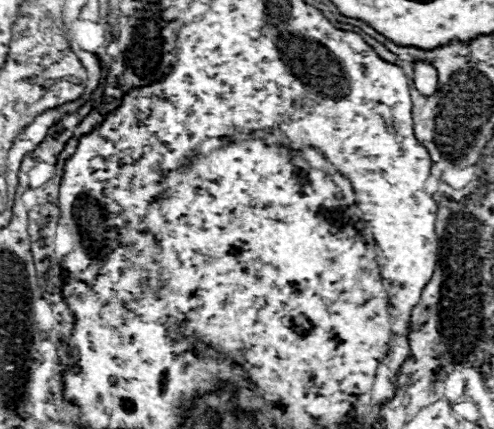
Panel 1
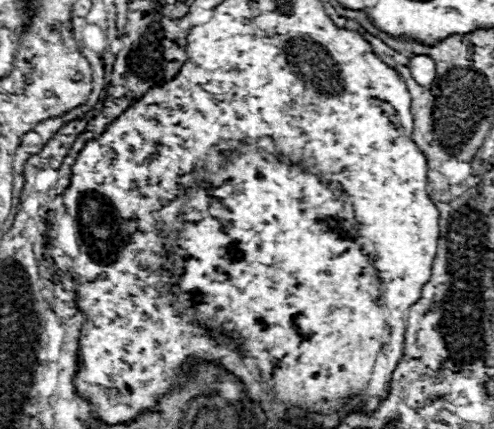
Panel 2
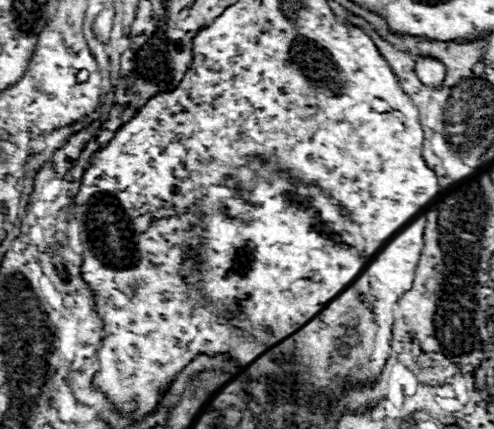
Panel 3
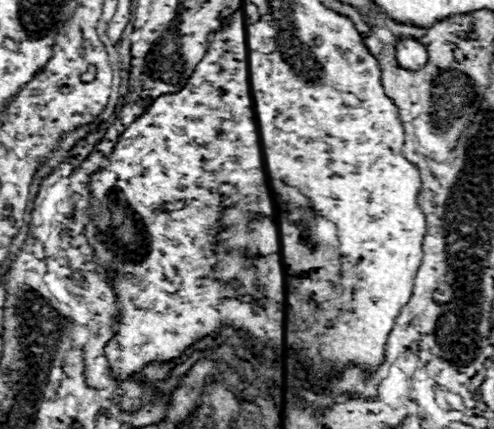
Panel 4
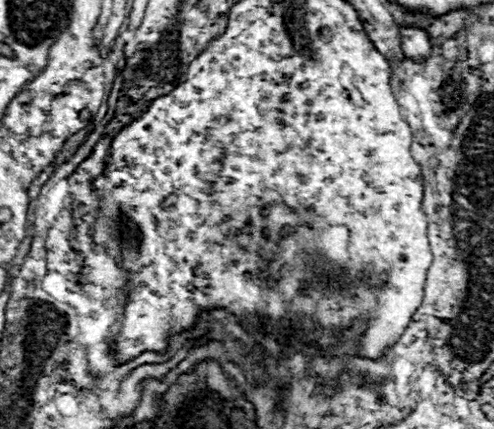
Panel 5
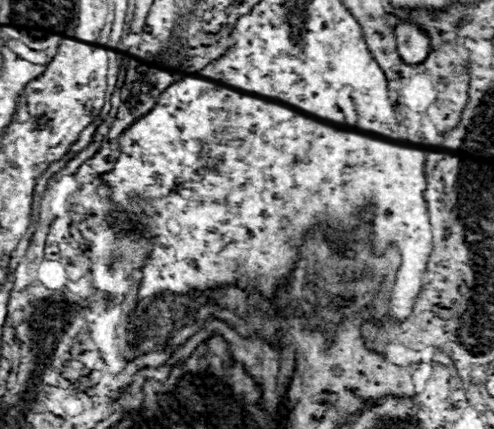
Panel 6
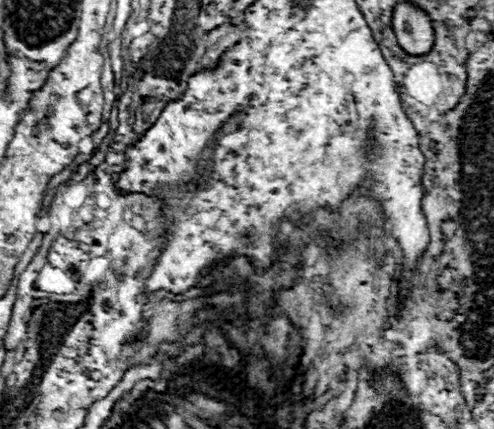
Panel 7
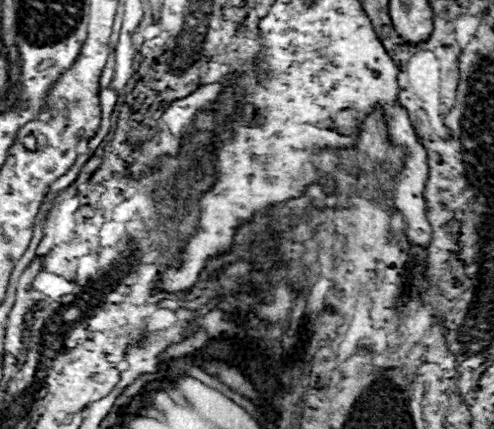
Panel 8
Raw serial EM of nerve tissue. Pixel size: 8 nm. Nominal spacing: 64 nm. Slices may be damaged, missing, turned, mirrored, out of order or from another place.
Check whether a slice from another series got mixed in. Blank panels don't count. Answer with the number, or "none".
none

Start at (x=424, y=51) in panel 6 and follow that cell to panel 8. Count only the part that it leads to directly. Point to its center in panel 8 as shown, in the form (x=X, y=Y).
(x=411, y=12)

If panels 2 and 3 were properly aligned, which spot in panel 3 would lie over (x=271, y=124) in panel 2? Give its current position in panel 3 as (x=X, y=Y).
(x=275, y=128)

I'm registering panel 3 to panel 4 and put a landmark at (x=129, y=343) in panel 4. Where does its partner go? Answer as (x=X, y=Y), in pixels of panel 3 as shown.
(x=128, y=351)

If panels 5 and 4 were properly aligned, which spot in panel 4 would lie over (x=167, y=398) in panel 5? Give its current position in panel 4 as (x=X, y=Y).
(x=176, y=400)

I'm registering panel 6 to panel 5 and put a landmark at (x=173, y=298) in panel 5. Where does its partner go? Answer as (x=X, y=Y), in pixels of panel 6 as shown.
(x=173, y=292)

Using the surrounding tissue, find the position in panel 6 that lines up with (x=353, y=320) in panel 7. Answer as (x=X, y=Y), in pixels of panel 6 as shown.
(x=353, y=313)

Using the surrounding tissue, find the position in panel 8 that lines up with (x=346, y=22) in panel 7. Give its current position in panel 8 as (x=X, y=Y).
(x=348, y=22)

